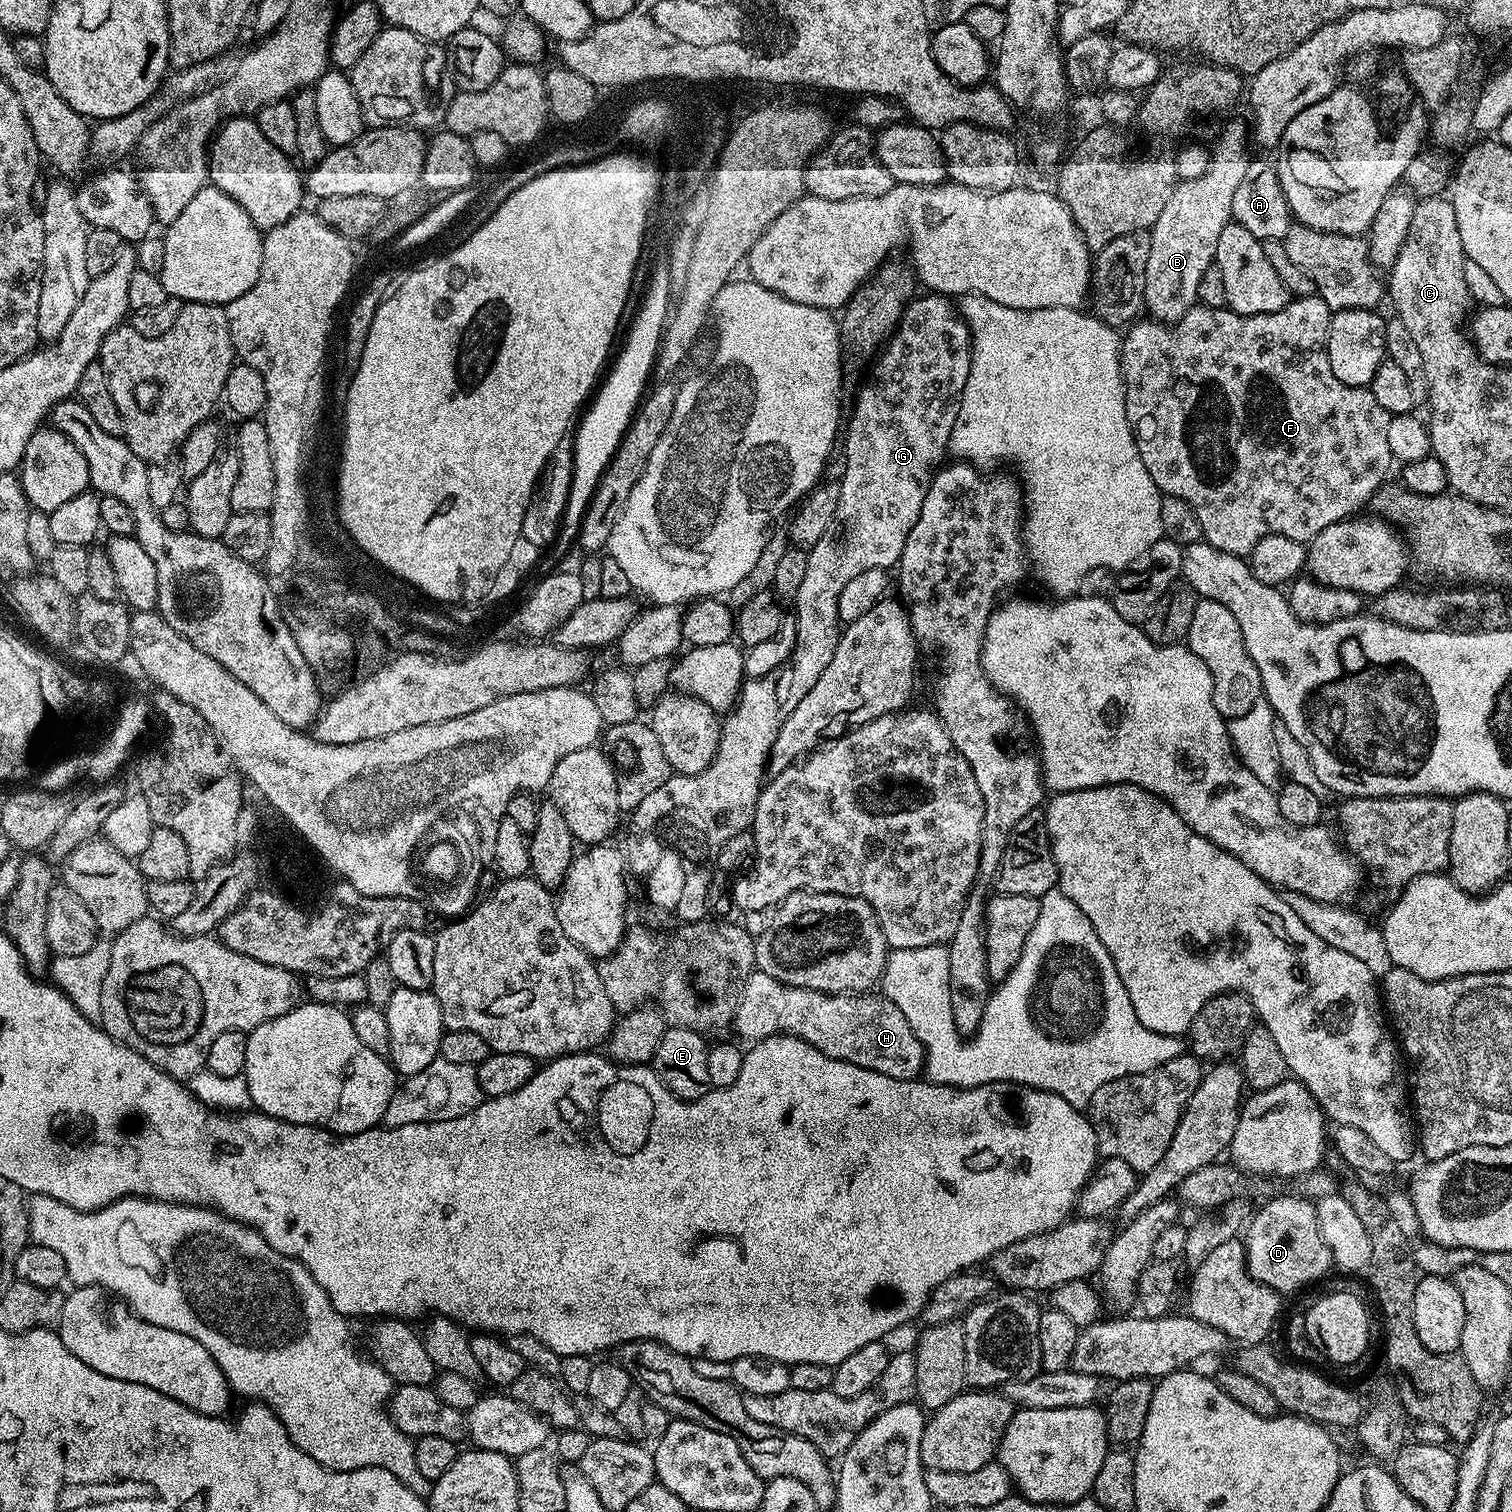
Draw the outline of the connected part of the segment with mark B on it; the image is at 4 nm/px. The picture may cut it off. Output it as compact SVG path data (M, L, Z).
M1240 120L1230 121L1221 130L1216 145L1211 145L1212 157L1206 174L1202 174L1202 178L1180 180L1170 198L1166 198L1158 222L1150 229L1150 254L1146 258L1144 307L1151 319L1174 324L1197 303L1198 282L1202 282L1202 274L1213 267L1218 237L1232 220L1234 190L1238 190L1238 182L1248 178L1248 140L1250 144L1249 125Z

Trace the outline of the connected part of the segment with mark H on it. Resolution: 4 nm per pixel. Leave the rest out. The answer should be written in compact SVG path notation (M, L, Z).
M759 970L752 973L740 991L740 1001L736 1003L734 1029L741 1041L755 1042L768 1036L796 1036L799 1040L813 1044L822 1054L835 1060L845 1060L854 1066L874 1070L899 1080L914 1080L924 1072L924 1046L912 1032L906 1014L894 1006L883 994L849 994L846 992L819 992L809 988L795 988L789 984L770 978L770 974Z

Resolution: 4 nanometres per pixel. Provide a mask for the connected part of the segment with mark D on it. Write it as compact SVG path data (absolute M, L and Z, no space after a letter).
M1299 1195L1276 1196L1269 1204L1264 1204L1260 1209L1255 1209L1254 1215L1247 1221L1246 1233L1243 1237L1246 1250L1248 1272L1260 1284L1270 1286L1275 1292L1287 1294L1320 1280L1327 1274L1328 1268L1333 1267L1332 1255L1322 1238L1322 1230L1318 1230L1318 1214L1313 1201Z

